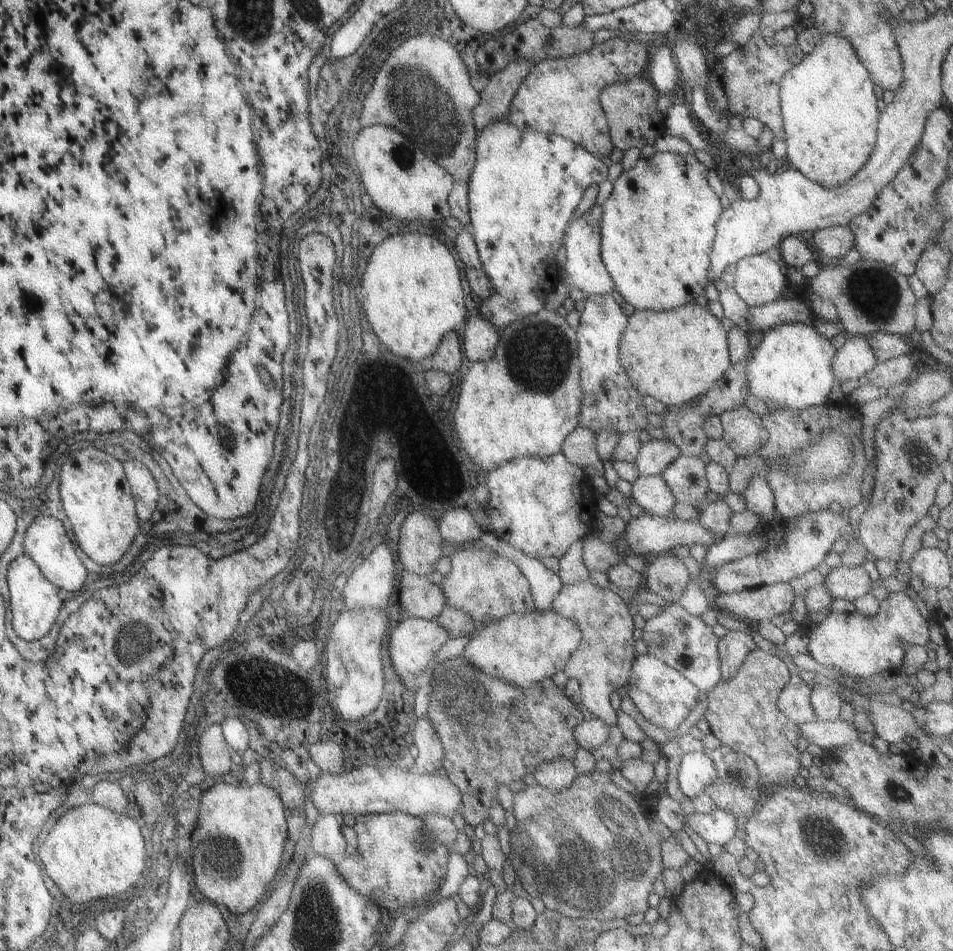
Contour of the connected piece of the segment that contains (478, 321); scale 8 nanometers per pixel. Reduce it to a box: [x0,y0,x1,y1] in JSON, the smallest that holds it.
[463,311,499,363]

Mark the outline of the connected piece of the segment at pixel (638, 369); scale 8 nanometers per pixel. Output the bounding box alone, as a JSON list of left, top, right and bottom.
[618,303,728,407]

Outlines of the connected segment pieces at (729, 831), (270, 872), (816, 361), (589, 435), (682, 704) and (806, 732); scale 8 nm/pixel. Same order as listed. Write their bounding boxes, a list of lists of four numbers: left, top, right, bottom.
[[684,807,736,847],[191,783,286,914],[745,323,836,410],[560,427,601,468],[625,654,700,730],[797,718,858,752]]

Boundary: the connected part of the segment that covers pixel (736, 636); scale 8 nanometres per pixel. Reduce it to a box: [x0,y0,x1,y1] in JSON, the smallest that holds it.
[717,630,756,680]

